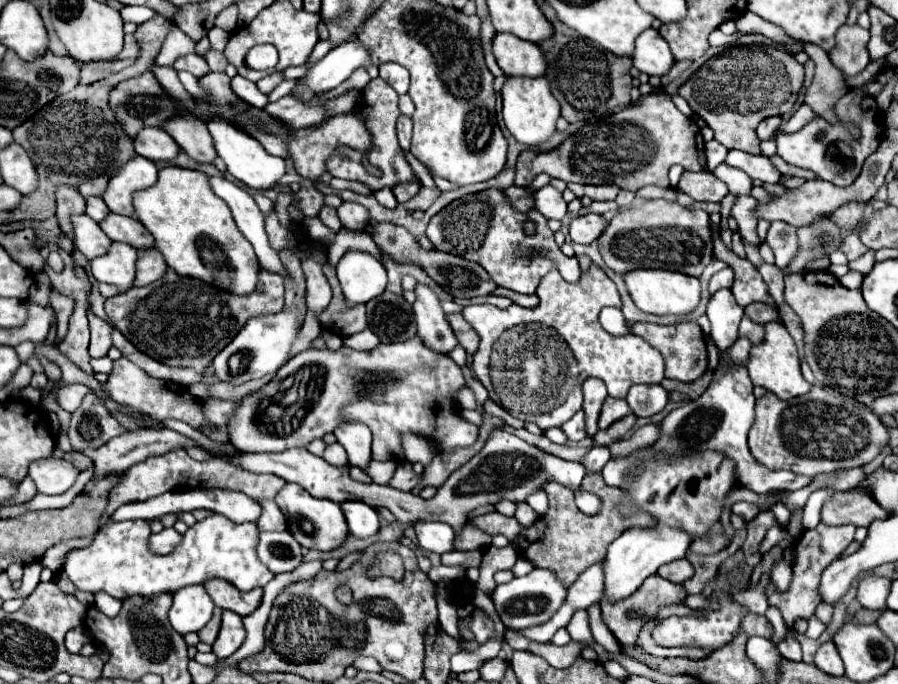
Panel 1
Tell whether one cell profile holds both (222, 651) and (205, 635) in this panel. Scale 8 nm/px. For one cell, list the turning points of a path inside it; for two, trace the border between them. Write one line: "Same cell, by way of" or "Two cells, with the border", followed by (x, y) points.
Two cells, with the border (212, 646), (216, 642), (216, 639), (218, 638), (221, 629), (223, 610)

